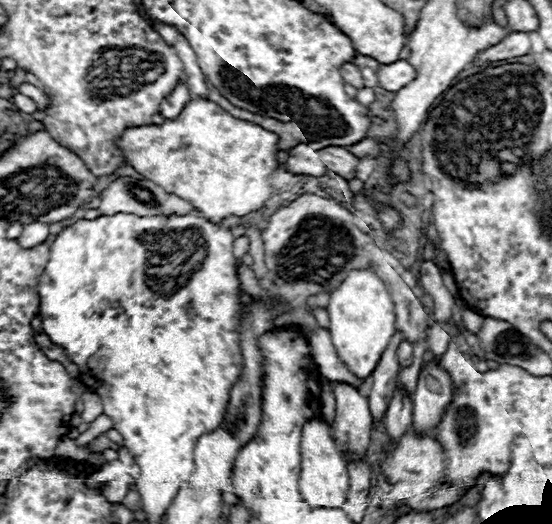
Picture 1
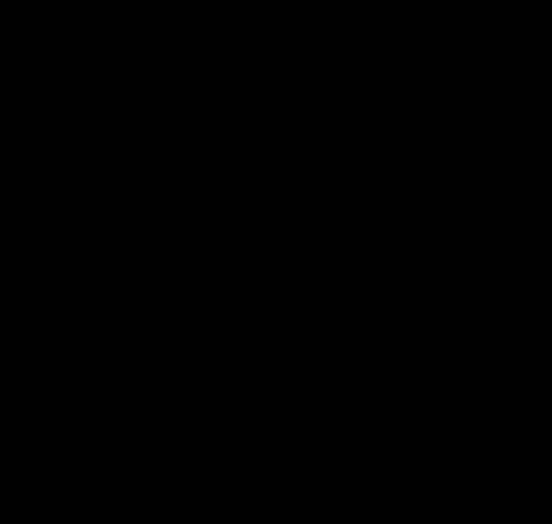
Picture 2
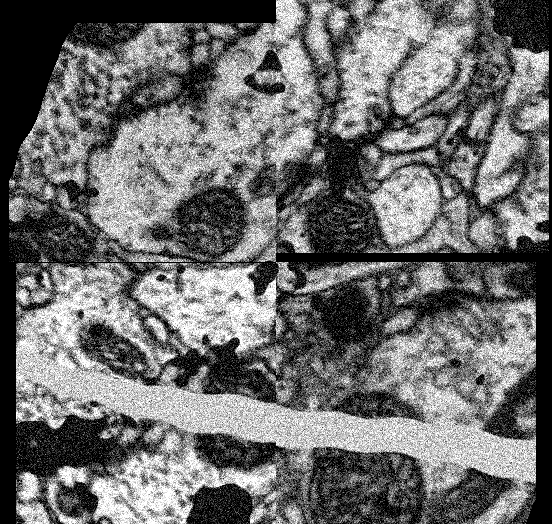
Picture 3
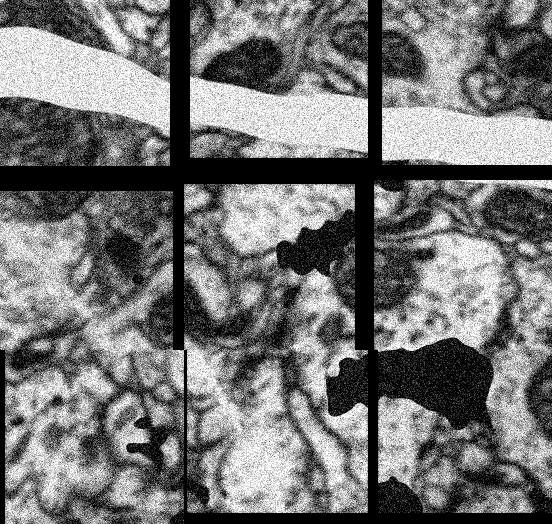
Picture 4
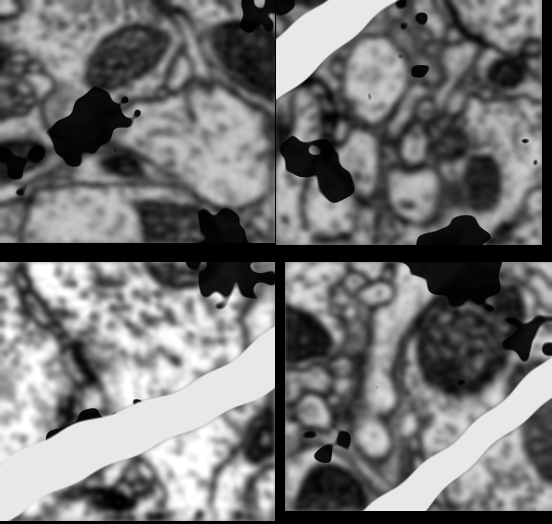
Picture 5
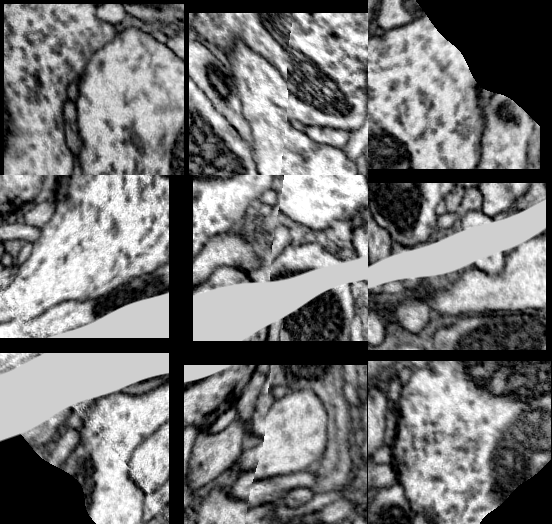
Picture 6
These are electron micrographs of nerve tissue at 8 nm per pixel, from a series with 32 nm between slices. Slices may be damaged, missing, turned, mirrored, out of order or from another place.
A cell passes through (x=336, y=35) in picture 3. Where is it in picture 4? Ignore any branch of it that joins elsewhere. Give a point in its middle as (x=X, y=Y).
(x=317, y=478)

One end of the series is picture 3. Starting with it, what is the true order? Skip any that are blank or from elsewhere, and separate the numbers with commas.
3, 4, 1, 6, 5

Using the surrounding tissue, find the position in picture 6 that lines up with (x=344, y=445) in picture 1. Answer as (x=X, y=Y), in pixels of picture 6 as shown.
(x=196, y=463)

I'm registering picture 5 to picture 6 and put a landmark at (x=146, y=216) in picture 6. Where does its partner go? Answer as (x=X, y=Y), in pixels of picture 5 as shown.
(x=191, y=330)

